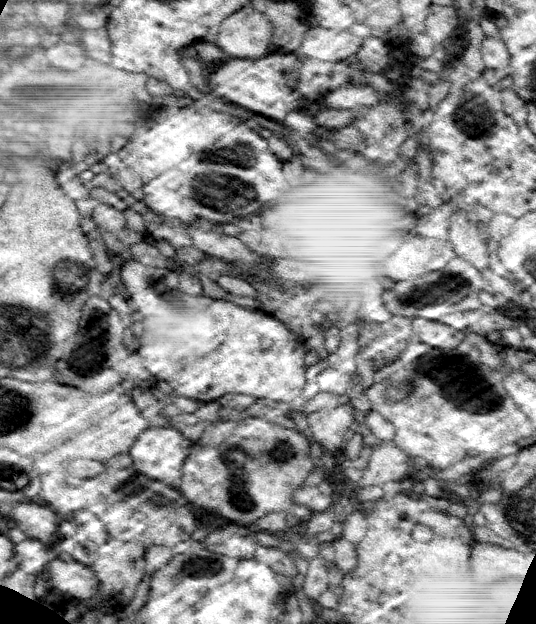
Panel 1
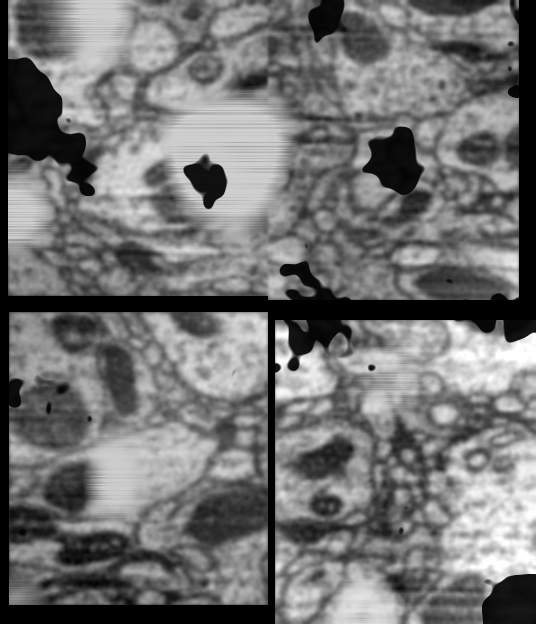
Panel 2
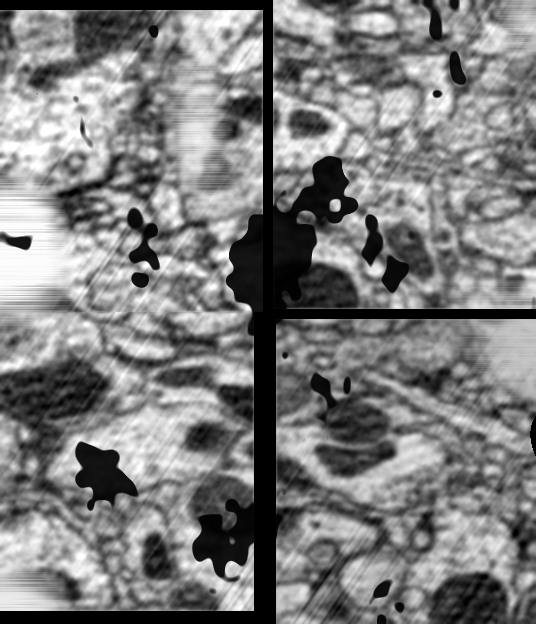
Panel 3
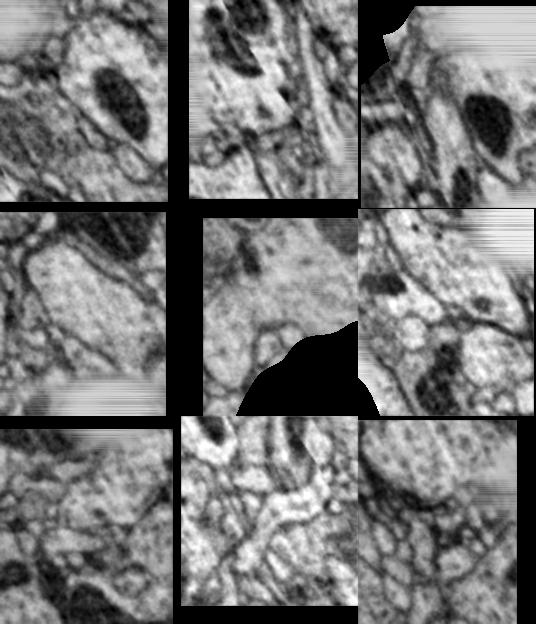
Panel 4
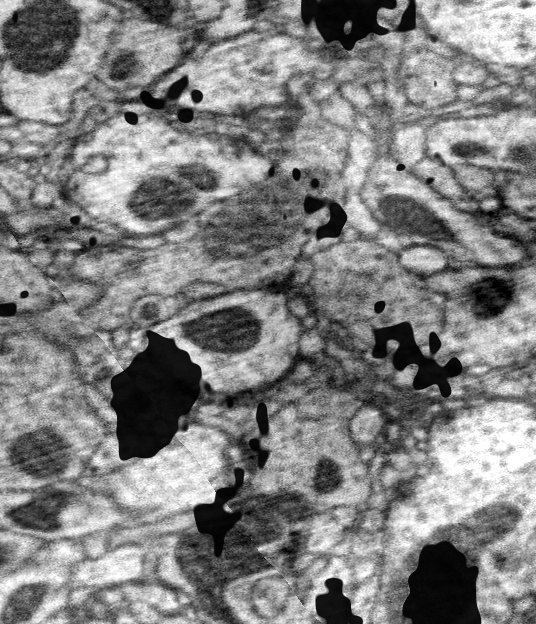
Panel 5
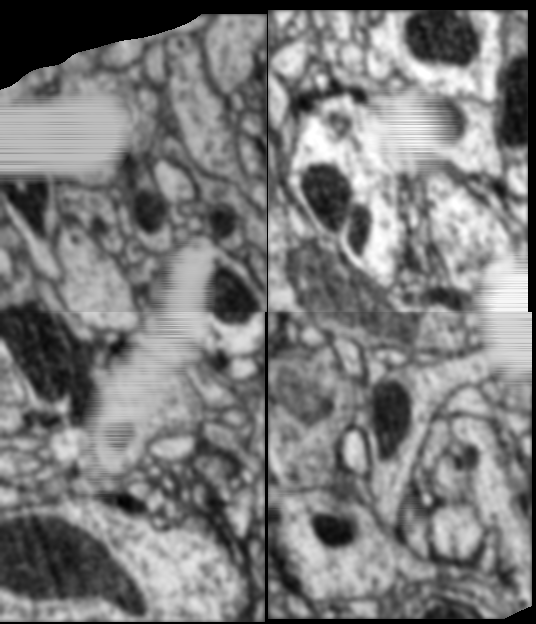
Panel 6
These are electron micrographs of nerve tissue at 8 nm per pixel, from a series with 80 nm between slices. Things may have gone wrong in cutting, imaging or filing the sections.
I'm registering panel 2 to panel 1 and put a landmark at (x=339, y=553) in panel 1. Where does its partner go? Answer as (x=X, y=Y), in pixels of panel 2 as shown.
(x=432, y=515)

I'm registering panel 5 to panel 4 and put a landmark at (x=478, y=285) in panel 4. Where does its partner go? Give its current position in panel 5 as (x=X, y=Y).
(x=206, y=82)

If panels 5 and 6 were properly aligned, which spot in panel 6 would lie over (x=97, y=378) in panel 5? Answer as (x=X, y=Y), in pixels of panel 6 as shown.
(x=158, y=171)

